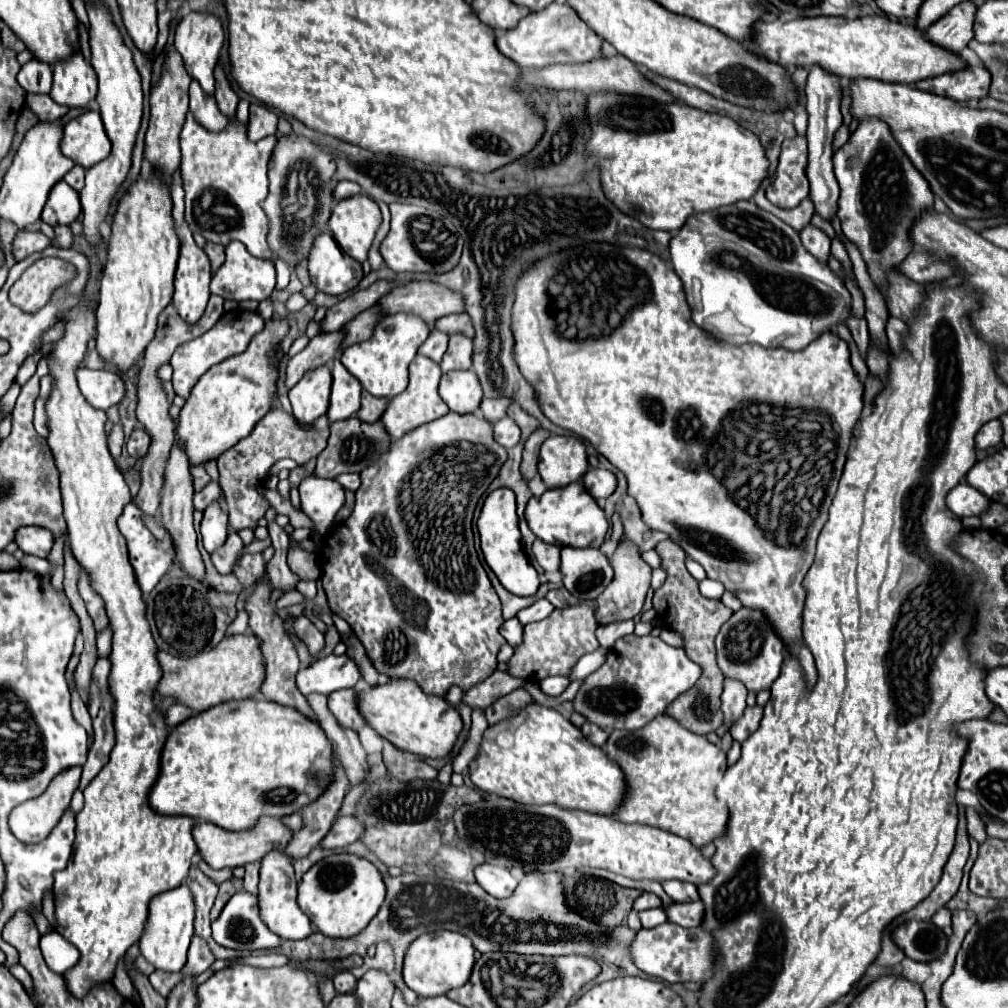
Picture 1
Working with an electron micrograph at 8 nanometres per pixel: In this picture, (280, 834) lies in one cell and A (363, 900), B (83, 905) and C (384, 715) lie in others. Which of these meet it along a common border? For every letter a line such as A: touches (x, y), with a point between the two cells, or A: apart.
A: apart
B: touches (194, 839)
C: apart

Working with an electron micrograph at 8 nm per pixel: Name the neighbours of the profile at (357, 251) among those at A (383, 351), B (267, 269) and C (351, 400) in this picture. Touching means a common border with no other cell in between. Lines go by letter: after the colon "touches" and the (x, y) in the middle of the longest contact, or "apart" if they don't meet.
A: apart
B: apart
C: apart

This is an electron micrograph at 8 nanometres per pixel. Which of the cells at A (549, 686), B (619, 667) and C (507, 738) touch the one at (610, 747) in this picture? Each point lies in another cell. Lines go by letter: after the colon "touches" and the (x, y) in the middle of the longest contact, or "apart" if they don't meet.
A: apart
B: touches (637, 728)
C: touches (622, 774)

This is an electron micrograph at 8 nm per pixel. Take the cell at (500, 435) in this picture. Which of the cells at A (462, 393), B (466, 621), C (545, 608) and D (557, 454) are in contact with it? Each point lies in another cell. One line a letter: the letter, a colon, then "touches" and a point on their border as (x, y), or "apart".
A: apart
B: touches (494, 438)
C: apart
D: apart

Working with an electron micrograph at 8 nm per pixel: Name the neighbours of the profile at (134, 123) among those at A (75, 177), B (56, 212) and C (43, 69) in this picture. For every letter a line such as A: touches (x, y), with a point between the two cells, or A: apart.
A: touches (83, 180)
B: touches (80, 202)
C: apart

